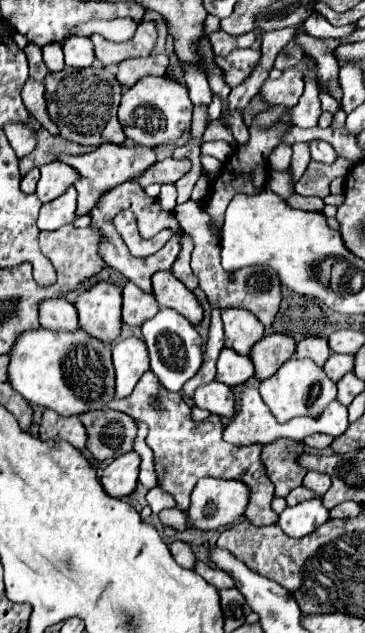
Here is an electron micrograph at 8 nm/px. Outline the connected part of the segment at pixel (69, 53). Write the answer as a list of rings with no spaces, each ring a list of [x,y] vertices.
[[[68,36],[62,42],[62,52],[64,52],[66,66],[86,68],[94,62],[94,48],[86,36]]]

